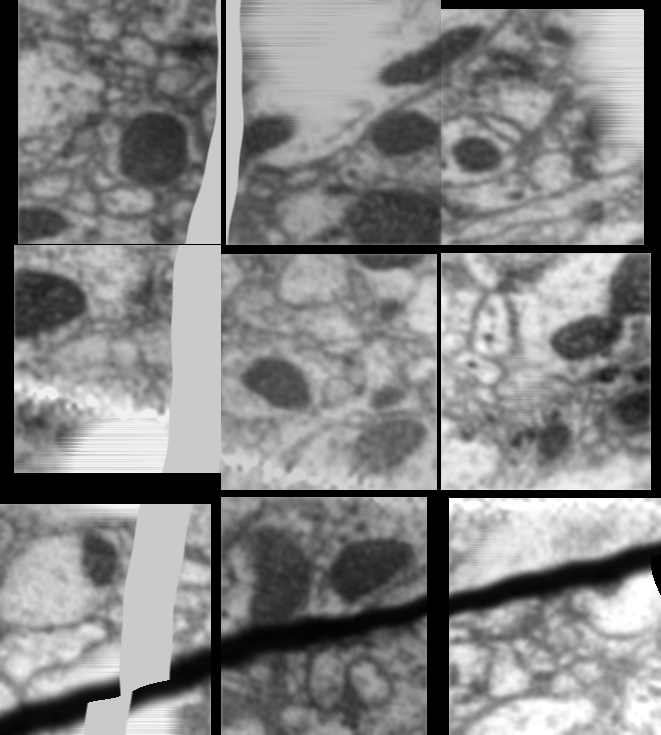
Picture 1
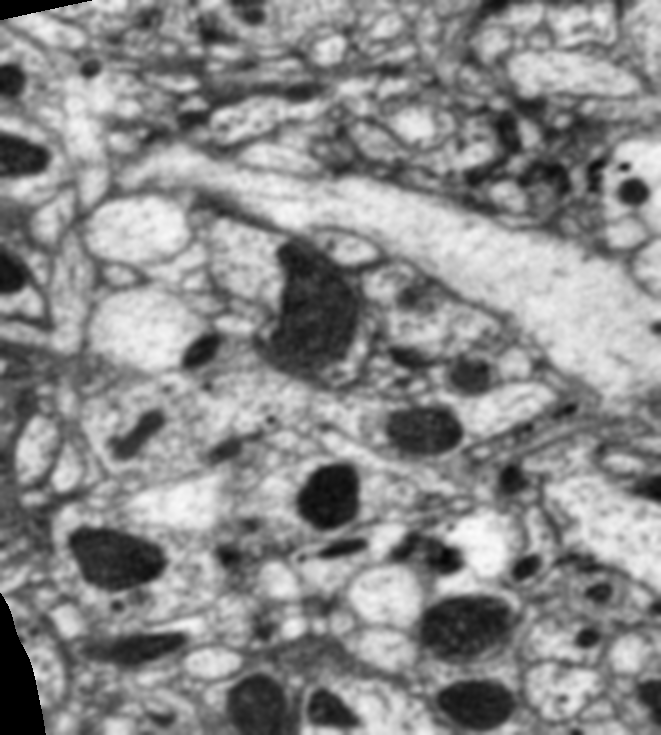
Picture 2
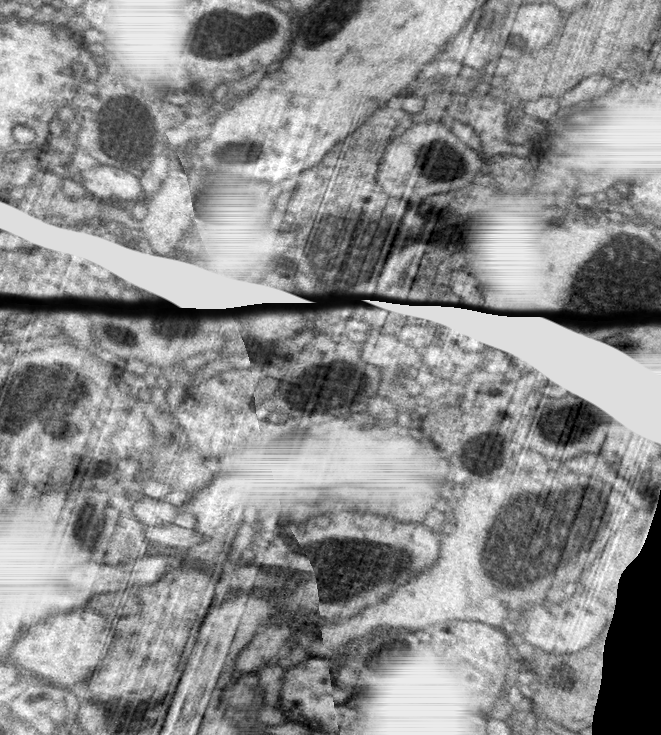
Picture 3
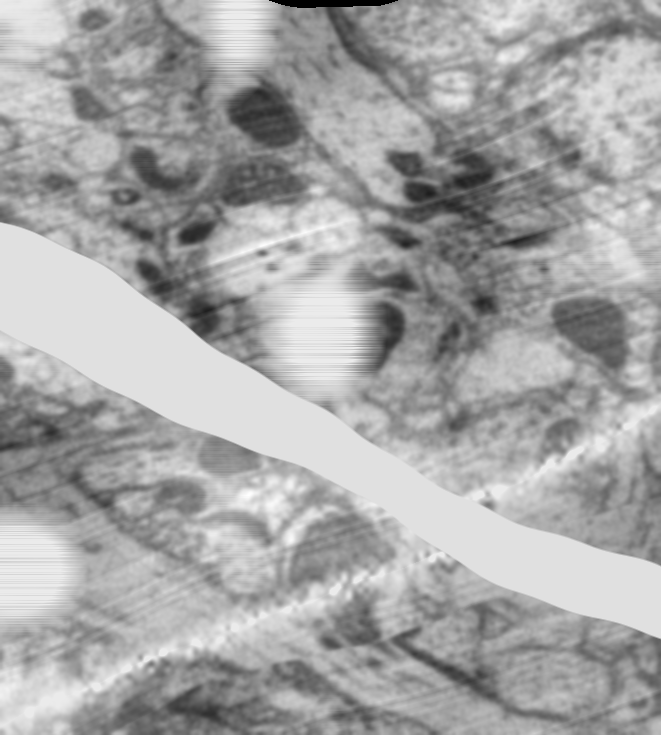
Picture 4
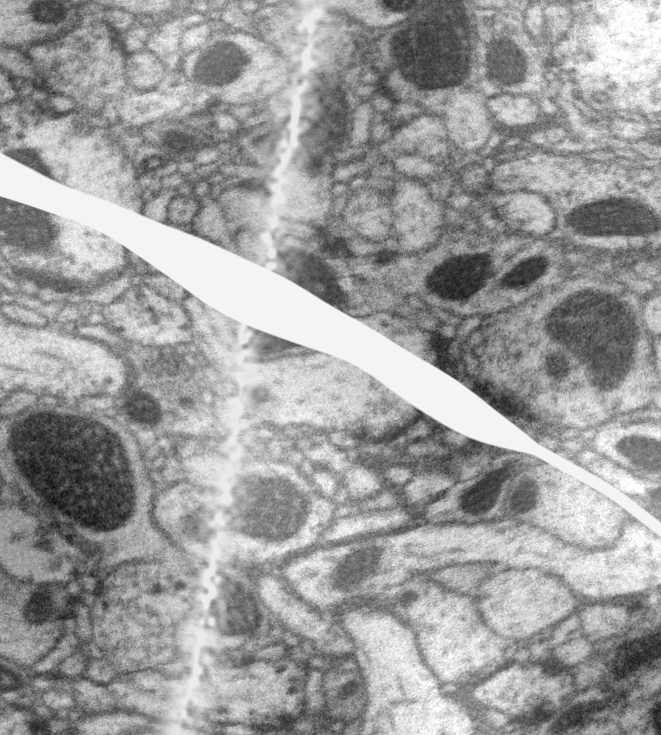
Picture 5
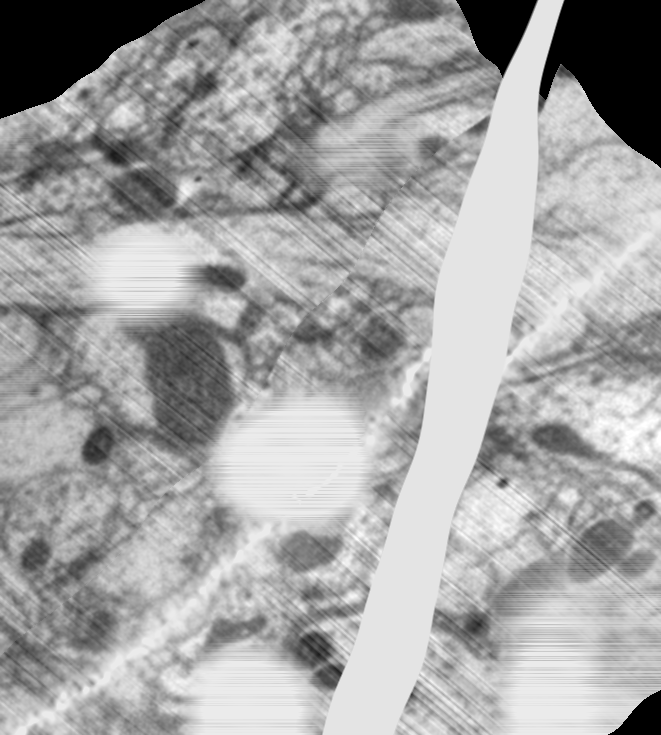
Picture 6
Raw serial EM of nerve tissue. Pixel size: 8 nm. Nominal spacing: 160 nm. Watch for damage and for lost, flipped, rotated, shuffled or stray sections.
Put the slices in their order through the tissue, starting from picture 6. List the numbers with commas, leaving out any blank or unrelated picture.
6, 4, 2, 1, 3, 5

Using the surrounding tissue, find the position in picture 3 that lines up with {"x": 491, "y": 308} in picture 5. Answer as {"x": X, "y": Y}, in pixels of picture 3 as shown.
{"x": 132, "y": 364}

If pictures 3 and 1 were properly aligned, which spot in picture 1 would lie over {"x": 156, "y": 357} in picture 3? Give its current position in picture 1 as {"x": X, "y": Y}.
{"x": 237, "y": 416}

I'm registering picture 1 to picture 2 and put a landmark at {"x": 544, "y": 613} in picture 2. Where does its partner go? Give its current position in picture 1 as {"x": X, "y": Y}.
{"x": 463, "y": 229}

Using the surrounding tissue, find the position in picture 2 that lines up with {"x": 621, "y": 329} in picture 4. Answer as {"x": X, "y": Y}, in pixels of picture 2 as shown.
{"x": 83, "y": 563}

